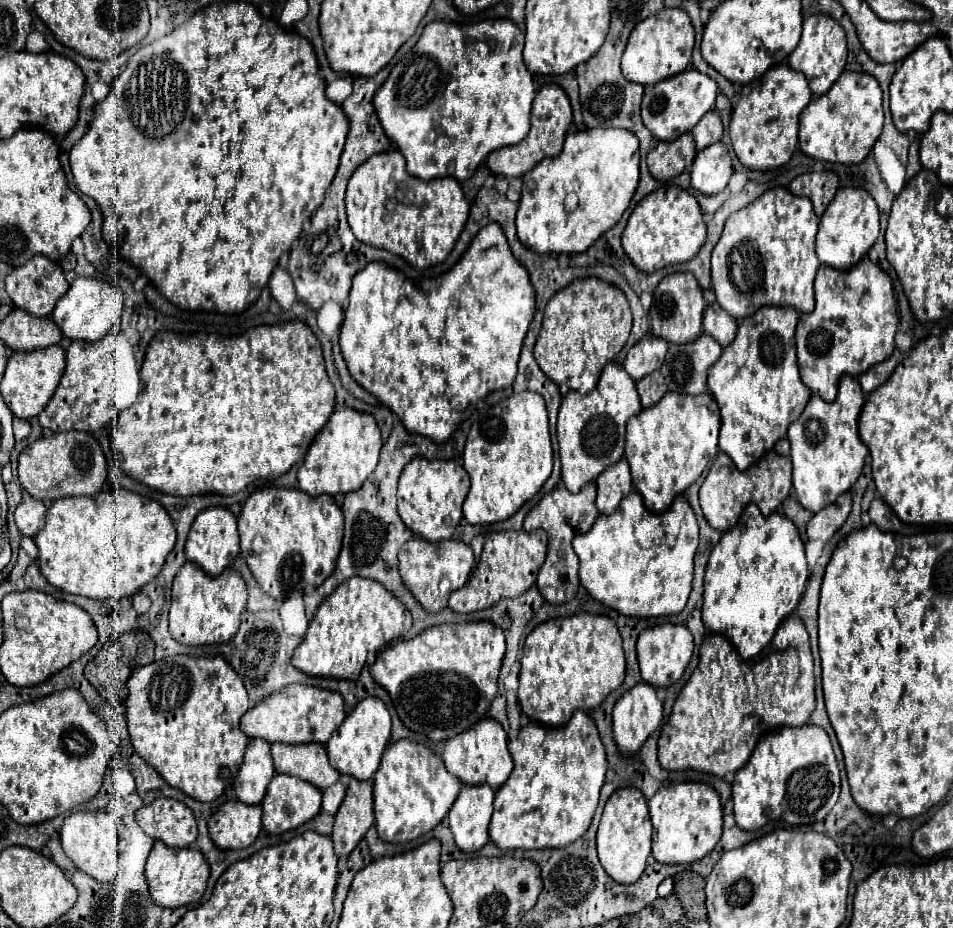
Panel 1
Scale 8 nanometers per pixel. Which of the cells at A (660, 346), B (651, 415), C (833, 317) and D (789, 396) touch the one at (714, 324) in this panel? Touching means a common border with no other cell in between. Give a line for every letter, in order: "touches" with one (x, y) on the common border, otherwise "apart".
A: apart
B: apart
C: apart
D: touches (734, 337)

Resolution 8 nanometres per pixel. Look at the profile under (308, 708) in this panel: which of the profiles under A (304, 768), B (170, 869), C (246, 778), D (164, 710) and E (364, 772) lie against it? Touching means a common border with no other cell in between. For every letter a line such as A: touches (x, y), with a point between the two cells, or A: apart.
A: touches (298, 744)
B: apart
C: touches (260, 738)
D: touches (239, 723)
E: touches (332, 733)

